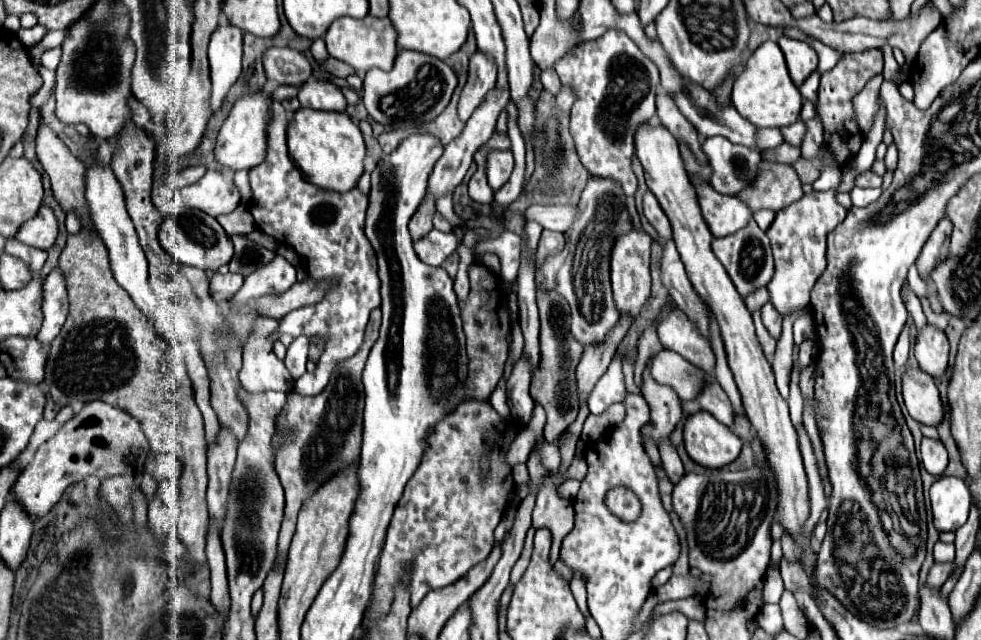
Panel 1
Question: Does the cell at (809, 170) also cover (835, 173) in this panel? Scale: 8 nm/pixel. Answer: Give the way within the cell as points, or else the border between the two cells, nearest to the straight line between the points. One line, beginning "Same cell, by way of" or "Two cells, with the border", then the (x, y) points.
Two cells, with the border (811, 184), (813, 184), (813, 182), (815, 182), (815, 180), (819, 178), (820, 173), (822, 173), (822, 171), (824, 170), (825, 165)

